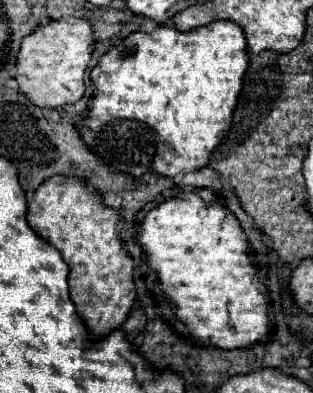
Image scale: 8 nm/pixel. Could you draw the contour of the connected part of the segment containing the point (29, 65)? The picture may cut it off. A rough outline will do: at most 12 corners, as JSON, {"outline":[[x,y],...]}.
{"outline":[[63,17],[17,55],[19,91],[39,107],[85,93],[93,31]]}

